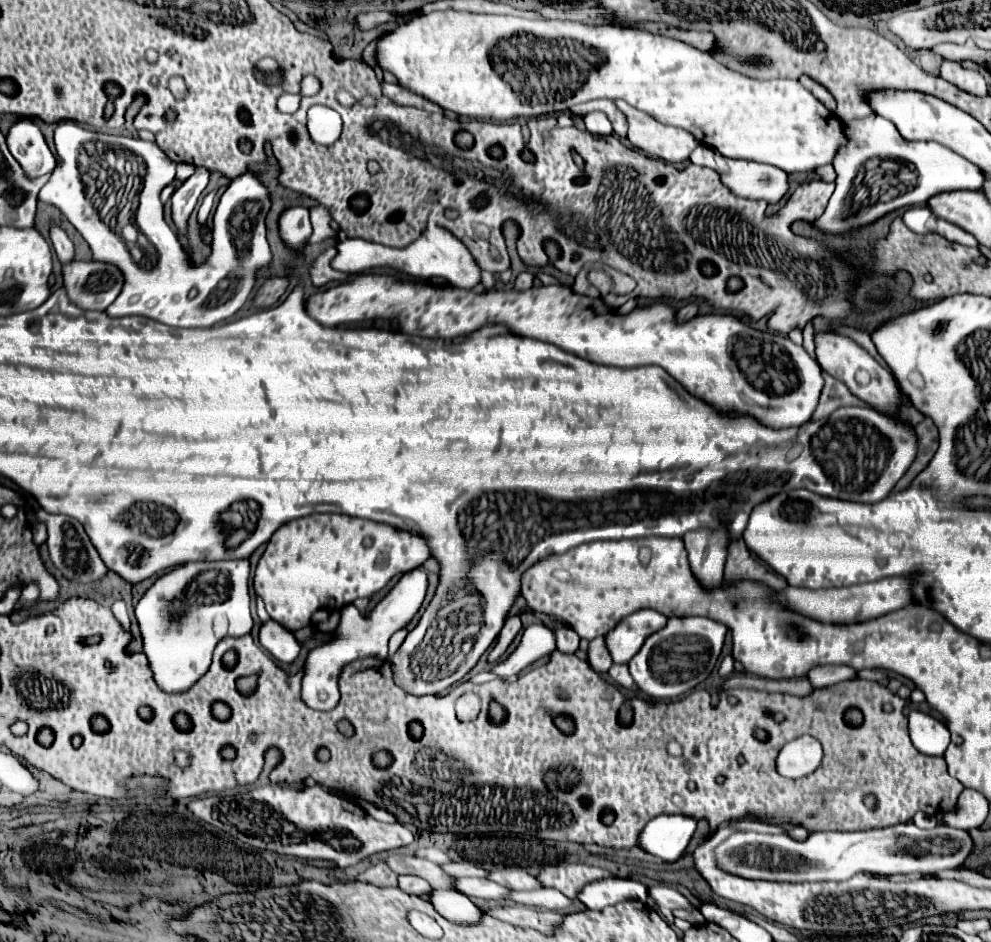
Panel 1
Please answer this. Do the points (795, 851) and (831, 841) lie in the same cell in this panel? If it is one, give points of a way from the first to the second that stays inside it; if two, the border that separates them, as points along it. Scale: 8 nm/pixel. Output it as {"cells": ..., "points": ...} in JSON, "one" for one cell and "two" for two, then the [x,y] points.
{"cells":"one","points":[[815,849]]}

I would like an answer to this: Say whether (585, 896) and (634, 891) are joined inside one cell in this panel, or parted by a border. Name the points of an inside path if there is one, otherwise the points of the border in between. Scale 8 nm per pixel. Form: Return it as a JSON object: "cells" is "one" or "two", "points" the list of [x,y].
{"cells":"one","points":[[598,890]]}

